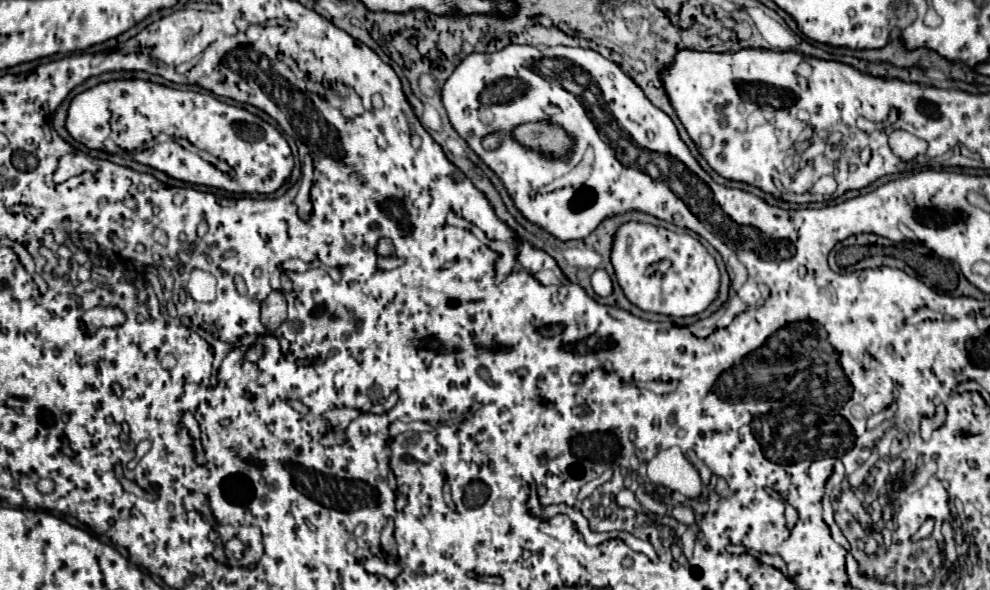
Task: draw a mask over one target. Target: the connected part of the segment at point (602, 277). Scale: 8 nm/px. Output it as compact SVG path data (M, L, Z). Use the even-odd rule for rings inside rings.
M596 270L592 274L592 288L598 296L610 296L612 294L612 278L608 276L606 270Z

